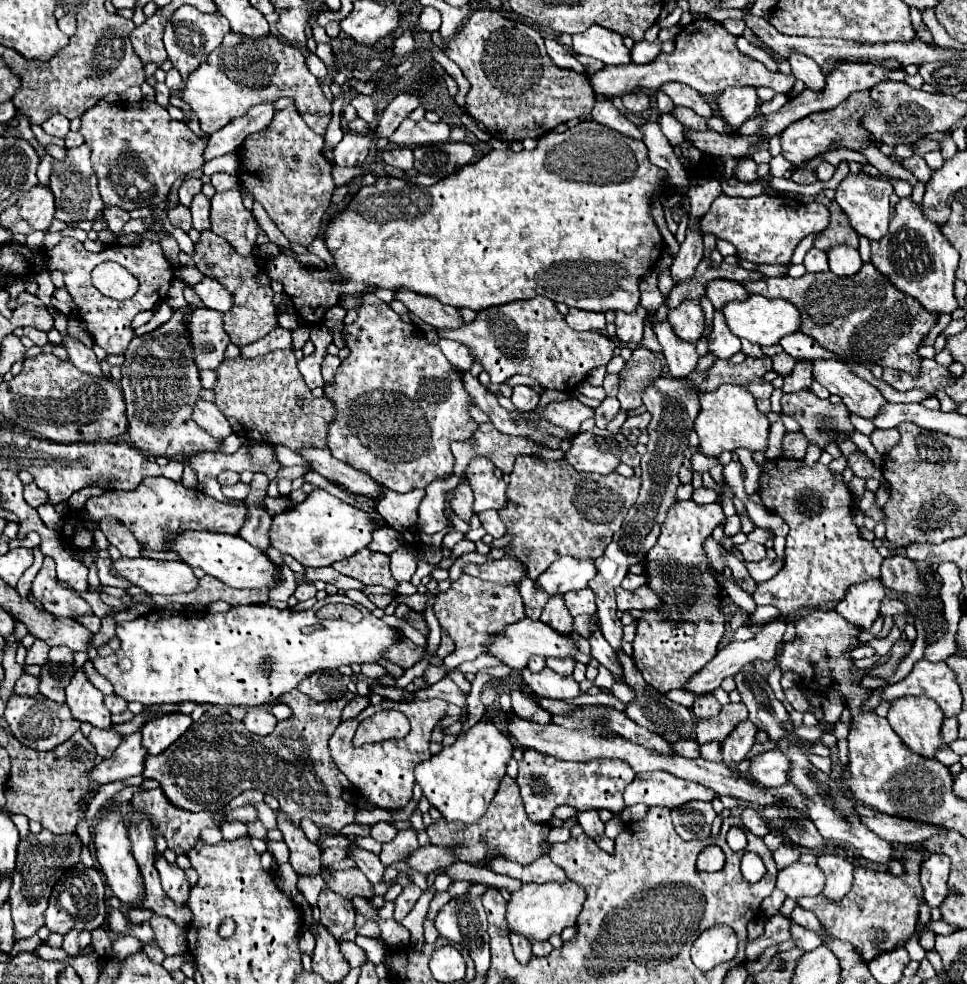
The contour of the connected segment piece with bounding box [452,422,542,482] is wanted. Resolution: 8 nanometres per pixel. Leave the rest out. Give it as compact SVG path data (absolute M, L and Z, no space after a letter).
M492 422L480 424L478 430L464 442L452 442L452 454L456 458L454 474L464 482L464 470L474 456L488 458L504 474L512 472L514 458L520 454L536 454L542 448L524 436L506 436L492 426Z

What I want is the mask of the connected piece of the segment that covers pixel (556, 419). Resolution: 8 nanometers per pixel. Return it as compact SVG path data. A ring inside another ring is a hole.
M568 398L564 402L550 402L546 408L534 410L542 420L552 422L554 426L564 428L570 436L576 436L580 432L580 424L586 418L592 418L592 408L584 406L578 398Z

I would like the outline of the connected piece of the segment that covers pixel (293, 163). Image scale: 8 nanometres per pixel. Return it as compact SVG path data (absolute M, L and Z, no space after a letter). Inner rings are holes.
M286 106L284 110L275 112L271 123L270 132L266 134L252 134L246 144L240 148L240 170L238 178L244 188L248 188L256 202L264 206L272 222L278 226L278 230L290 240L290 244L310 246L312 240L318 236L322 228L322 218L330 206L330 196L334 192L334 182L330 174L332 166L324 158L324 138L314 134L298 114L294 106Z

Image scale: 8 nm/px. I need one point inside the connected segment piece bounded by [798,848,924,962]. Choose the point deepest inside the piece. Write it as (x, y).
(879, 913)

